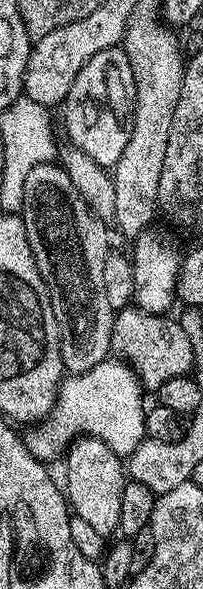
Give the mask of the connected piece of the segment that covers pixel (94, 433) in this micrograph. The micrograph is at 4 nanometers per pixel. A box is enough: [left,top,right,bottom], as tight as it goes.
[25,357,145,461]

